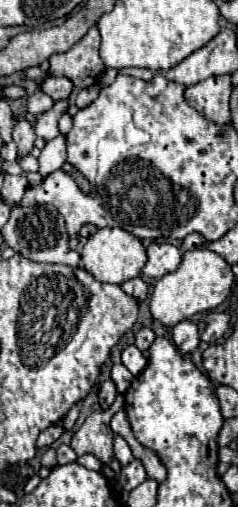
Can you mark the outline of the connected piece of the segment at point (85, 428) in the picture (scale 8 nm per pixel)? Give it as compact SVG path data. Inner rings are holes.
M118 393L113 405L107 410L98 410L91 413L85 423L75 431L71 439L71 447L77 455L91 453L95 455L101 463L109 465L113 459L113 437L115 433L109 427L109 421L113 413L124 408L124 397Z

